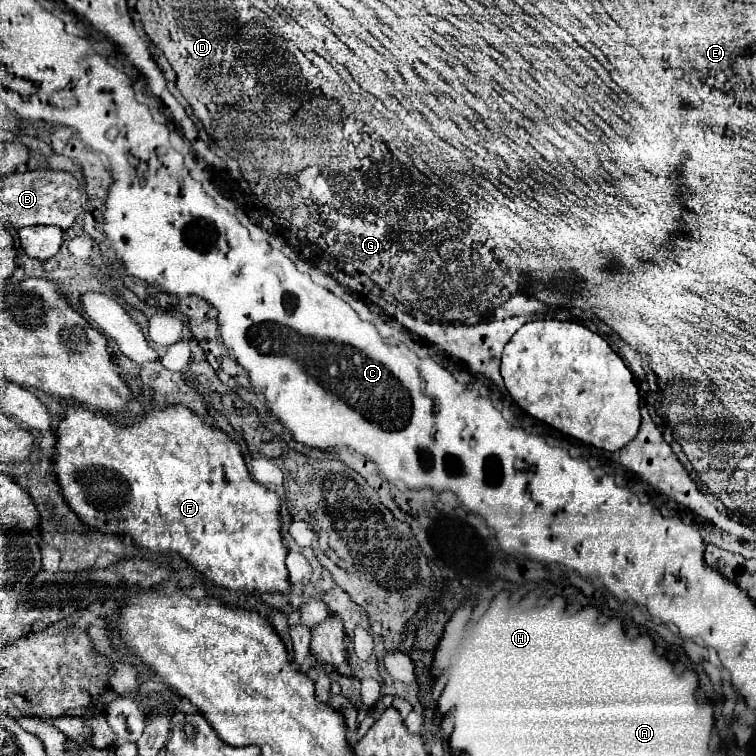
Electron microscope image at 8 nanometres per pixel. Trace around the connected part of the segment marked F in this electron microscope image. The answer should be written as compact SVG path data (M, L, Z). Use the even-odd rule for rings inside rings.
M70 405L66 413L60 419L58 425L58 443L56 443L56 481L62 489L62 495L66 503L76 511L76 515L88 523L90 527L98 529L100 533L112 533L112 535L128 535L134 539L134 543L144 551L158 551L158 553L176 553L184 561L188 561L198 573L202 573L212 585L224 587L230 591L246 589L246 591L262 591L262 593L290 593L290 581L288 581L288 569L286 569L286 547L282 545L280 535L280 501L278 495L264 485L250 479L250 471L244 463L244 457L240 453L240 447L228 439L226 433L220 429L214 429L206 425L198 415L194 415L184 405L172 405L164 407L160 411L152 411L140 419L140 423L122 427L106 419L106 415L94 413L90 409L84 409L82 405Z

